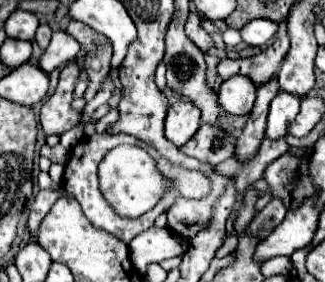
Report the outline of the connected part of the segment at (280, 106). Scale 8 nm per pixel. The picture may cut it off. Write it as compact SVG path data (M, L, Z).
M280 92L270 102L270 114L268 114L268 124L266 124L266 138L270 138L270 140L284 138L288 134L288 126L296 118L298 110L300 110L300 98Z

